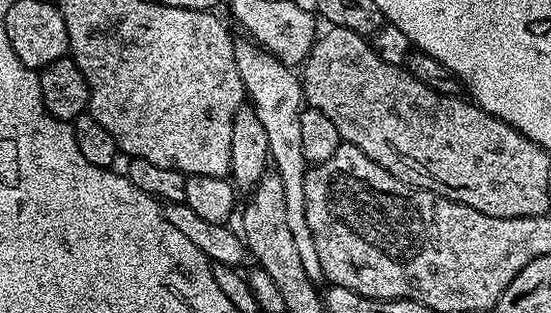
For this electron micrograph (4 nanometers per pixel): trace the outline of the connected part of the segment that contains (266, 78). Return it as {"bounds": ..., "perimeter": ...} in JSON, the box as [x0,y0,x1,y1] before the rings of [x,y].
{"bounds":[234,37,324,284],"perimeter":[[[244,37],[237,38],[234,42],[234,61],[242,77],[247,102],[256,108],[258,117],[266,128],[266,138],[270,141],[270,163],[286,193],[286,222],[294,237],[298,258],[302,260],[302,269],[306,269],[306,277],[310,277],[312,283],[323,284],[324,270],[322,261],[318,258],[318,249],[314,246],[314,233],[310,233],[310,225],[306,225],[305,171],[310,165],[306,157],[302,157],[302,108],[305,102],[301,76]]]}

